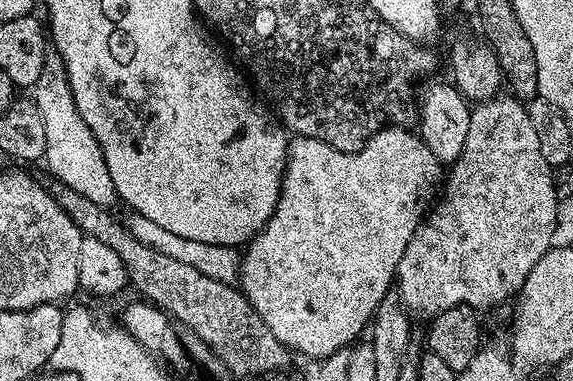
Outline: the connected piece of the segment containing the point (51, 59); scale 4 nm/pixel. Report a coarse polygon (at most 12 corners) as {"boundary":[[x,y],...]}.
{"boundary":[[63,61],[31,88],[52,178],[106,209],[118,202],[102,147],[75,109]]}

